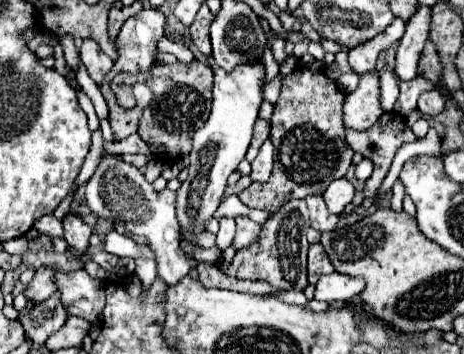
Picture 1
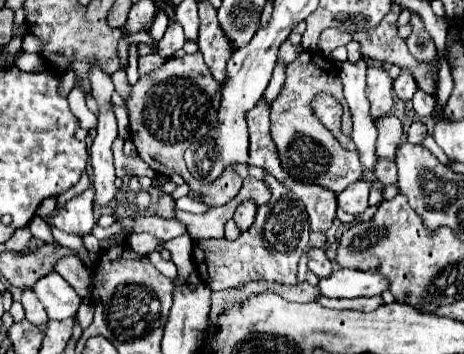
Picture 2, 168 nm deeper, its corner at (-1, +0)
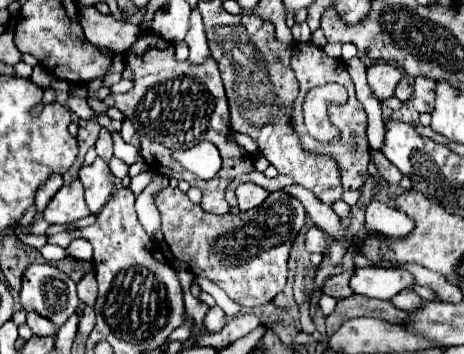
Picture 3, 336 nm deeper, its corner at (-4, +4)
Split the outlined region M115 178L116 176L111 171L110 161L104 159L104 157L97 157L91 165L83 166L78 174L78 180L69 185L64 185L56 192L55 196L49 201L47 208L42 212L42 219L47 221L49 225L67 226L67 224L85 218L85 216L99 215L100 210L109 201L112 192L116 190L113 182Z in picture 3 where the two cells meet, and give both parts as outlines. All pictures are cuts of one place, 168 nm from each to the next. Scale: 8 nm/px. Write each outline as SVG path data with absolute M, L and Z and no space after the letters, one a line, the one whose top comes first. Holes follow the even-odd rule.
M97 157L89 166L83 166L78 174L78 179L85 187L85 200L91 214L99 215L100 210L109 201L112 192L116 190L113 182L110 161L104 157Z
M79 179L64 185L49 201L47 208L42 212L42 219L49 225L67 226L90 216L91 211L87 207L84 192L85 187Z

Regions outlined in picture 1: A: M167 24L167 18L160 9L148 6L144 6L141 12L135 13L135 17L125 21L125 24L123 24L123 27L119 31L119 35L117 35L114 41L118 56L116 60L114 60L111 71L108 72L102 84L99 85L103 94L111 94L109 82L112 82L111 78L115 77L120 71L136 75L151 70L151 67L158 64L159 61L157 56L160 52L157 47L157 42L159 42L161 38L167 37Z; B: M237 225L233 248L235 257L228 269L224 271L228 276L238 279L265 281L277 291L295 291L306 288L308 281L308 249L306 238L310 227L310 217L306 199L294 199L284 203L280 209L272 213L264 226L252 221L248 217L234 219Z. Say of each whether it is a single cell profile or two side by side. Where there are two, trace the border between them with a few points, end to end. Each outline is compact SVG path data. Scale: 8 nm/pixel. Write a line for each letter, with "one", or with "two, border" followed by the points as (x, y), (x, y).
A: one
B: two, border (262, 226), (255, 240), (246, 248), (239, 249), (235, 253)

